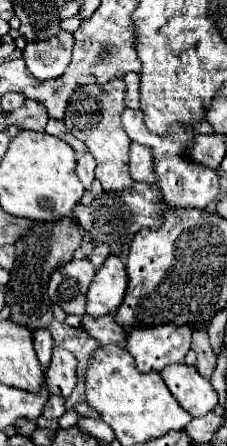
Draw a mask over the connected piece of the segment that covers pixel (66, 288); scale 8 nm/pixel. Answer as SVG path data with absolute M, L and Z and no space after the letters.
M73 259L67 265L59 267L51 275L47 291L51 303L57 303L65 313L83 315L85 295L93 275L95 275L95 265L89 259Z

